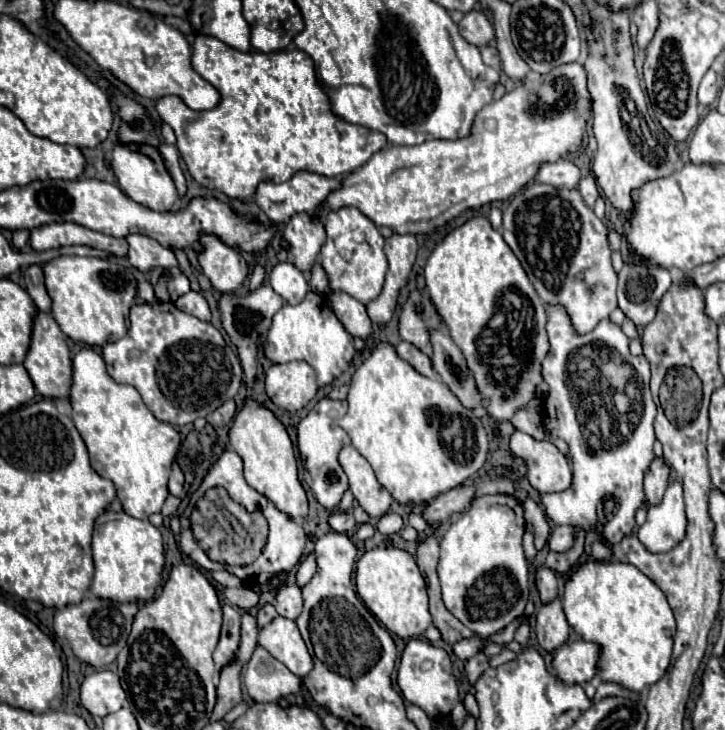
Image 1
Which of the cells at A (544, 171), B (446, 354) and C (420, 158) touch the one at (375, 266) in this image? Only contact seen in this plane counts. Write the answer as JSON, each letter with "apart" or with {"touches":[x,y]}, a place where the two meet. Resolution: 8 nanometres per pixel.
{"A":"apart","B":"apart","C":{"touches":[358,210]}}

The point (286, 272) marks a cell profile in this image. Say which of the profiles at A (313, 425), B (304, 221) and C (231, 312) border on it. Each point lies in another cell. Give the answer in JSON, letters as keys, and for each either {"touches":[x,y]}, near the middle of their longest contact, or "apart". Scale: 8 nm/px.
{"A":"apart","B":{"touches":[297,266]},"C":{"touches":[275,292]}}

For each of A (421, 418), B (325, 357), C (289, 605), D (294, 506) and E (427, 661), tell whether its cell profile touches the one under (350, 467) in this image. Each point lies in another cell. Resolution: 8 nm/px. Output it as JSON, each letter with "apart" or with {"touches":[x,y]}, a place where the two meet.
{"A":{"touches":[373,471]},"B":"apart","C":"apart","D":"apart","E":"apart"}

